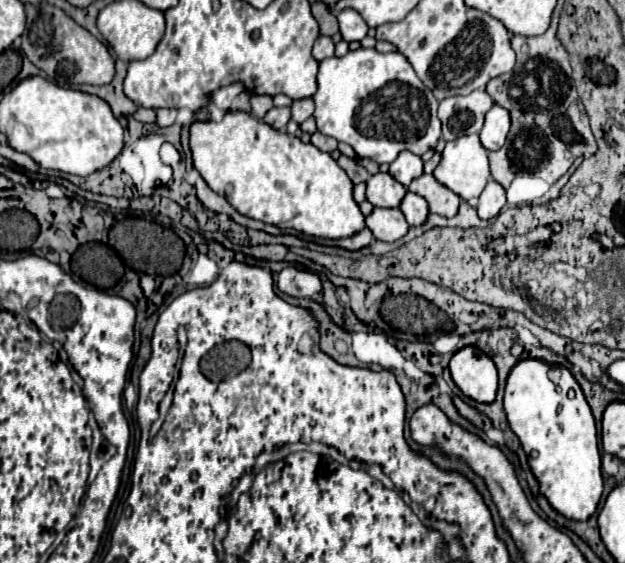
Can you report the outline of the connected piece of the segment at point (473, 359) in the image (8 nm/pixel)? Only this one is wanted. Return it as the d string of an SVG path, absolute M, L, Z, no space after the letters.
M466 346L452 356L450 374L464 396L484 404L494 402L498 392L496 366L492 366L490 358L472 350L472 346Z

